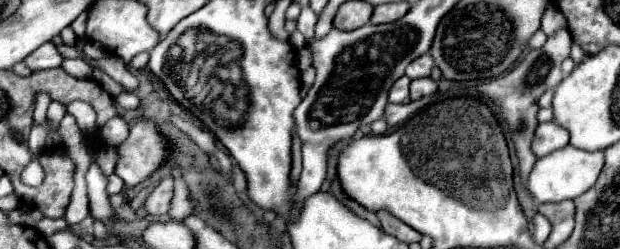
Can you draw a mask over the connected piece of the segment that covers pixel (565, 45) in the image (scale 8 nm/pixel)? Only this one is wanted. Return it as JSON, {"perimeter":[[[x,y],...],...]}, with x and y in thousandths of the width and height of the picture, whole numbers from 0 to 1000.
{"perimeter":[[[906,116],[897,141],[884,149],[877,189],[852,205],[852,221],[829,277],[810,293],[806,309],[800,309],[790,333],[768,349],[771,390],[781,390],[781,406],[797,422],[800,454],[816,486],[816,502],[823,518],[823,542],[826,542],[826,566],[829,566],[829,590],[832,590],[835,663],[839,663],[839,727],[842,727],[845,751],[852,735],[852,695],[865,655],[865,622],[858,614],[855,582],[858,582],[858,558],[861,558],[861,526],[868,510],[868,478],[865,478],[868,398],[877,365],[894,357],[906,325],[910,301],[906,301],[903,253],[919,221],[919,181],[923,181],[923,149],[919,149],[916,124]]]}

